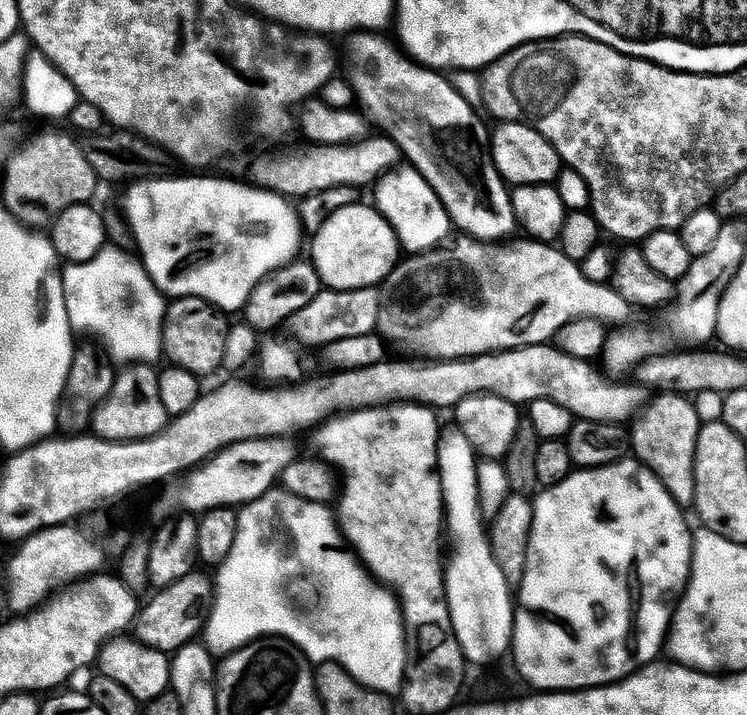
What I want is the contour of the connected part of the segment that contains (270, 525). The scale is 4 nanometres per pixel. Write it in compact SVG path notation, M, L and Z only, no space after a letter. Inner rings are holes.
M273 490L265 494L265 496L262 498L255 500L253 504L243 505L243 507L239 509L238 526L240 529L238 530L238 538L234 538L234 550L230 550L230 558L226 558L226 562L219 565L217 572L220 573L218 573L217 576L214 576L214 603L210 609L210 615L206 621L206 637L208 636L208 640L206 639L206 647L208 651L212 653L213 657L223 658L229 656L230 653L236 652L240 648L244 648L247 644L254 644L258 640L263 640L265 638L279 638L281 640L288 640L292 644L296 645L297 648L302 649L304 655L312 661L313 665L319 666L321 664L341 664L341 666L344 667L346 671L348 671L349 674L351 674L352 677L354 677L354 679L362 686L366 686L375 692L383 692L385 694L399 693L401 689L403 689L404 678L410 663L410 652L408 656L409 641L406 639L406 625L404 623L404 614L400 610L400 601L396 599L395 595L393 595L391 591L385 590L379 583L377 583L375 579L373 579L368 569L360 563L359 559L357 559L357 557L353 555L351 551L345 550L345 552L343 552L343 550L340 549L342 546L345 547L346 541L340 531L339 523L337 523L337 521L334 519L333 509L331 512L331 510L328 509L328 506L325 506L323 503L314 500L298 499L296 496L290 495L288 492L283 490Z

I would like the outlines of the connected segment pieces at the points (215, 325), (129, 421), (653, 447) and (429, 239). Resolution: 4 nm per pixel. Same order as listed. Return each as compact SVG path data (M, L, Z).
M193 296L173 299L164 314L163 355L166 360L168 356L169 365L190 370L190 374L201 378L212 376L223 369L229 327L229 317L210 302Z
M137 362L125 367L117 375L114 390L110 390L110 394L102 401L90 421L91 427L96 427L94 432L99 439L113 442L149 440L168 427L170 417L166 406L162 406L160 372L152 368L155 367L151 363Z
M660 394L655 399L635 417L631 425L631 451L636 451L633 452L635 459L663 482L664 489L675 498L677 504L695 505L696 447L702 423L689 397L683 394Z
M402 166L390 172L375 185L376 211L382 213L388 220L388 225L394 230L396 239L400 241L401 249L408 252L432 252L451 232L454 225L444 203L438 194L426 182L421 172L411 166Z

